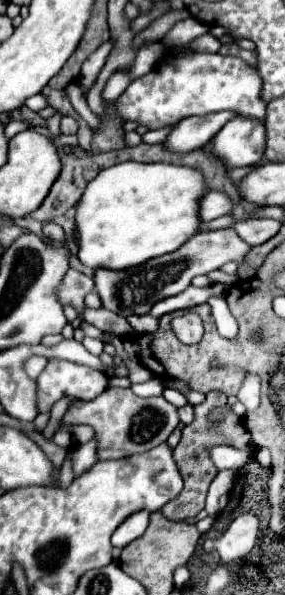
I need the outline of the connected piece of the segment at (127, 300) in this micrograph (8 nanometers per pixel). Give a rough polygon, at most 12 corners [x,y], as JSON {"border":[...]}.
{"border":[[229,229],[195,233],[175,253],[95,271],[103,307],[145,315],[195,275],[245,263]]}

